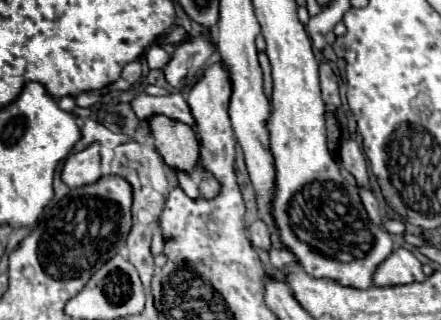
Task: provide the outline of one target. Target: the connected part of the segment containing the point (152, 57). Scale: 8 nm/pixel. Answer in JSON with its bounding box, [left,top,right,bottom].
[146,44,170,68]

